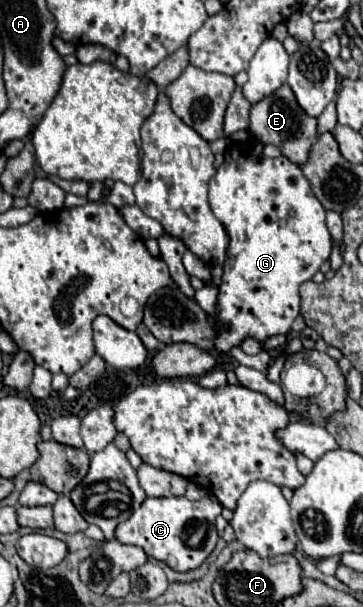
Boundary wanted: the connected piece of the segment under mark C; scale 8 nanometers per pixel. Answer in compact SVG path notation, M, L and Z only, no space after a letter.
M204 495L200 501L188 501L186 497L148 497L128 521L116 529L116 539L126 545L142 547L148 557L164 561L174 571L196 569L216 547L218 533L214 519L222 507L214 495Z

